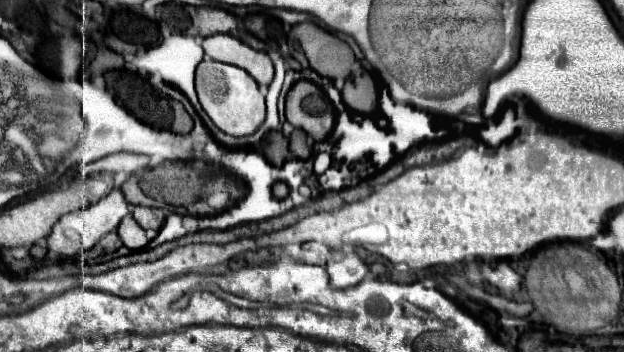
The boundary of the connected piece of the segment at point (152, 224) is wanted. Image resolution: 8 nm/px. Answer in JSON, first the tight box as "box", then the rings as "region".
{"box":[132,206,162,230],"region":[[[136,206],[134,210],[132,210],[132,216],[136,218],[136,222],[144,228],[144,230],[160,230],[160,226],[162,226],[162,220],[154,214],[154,210],[152,208],[146,208],[146,206]]]}

